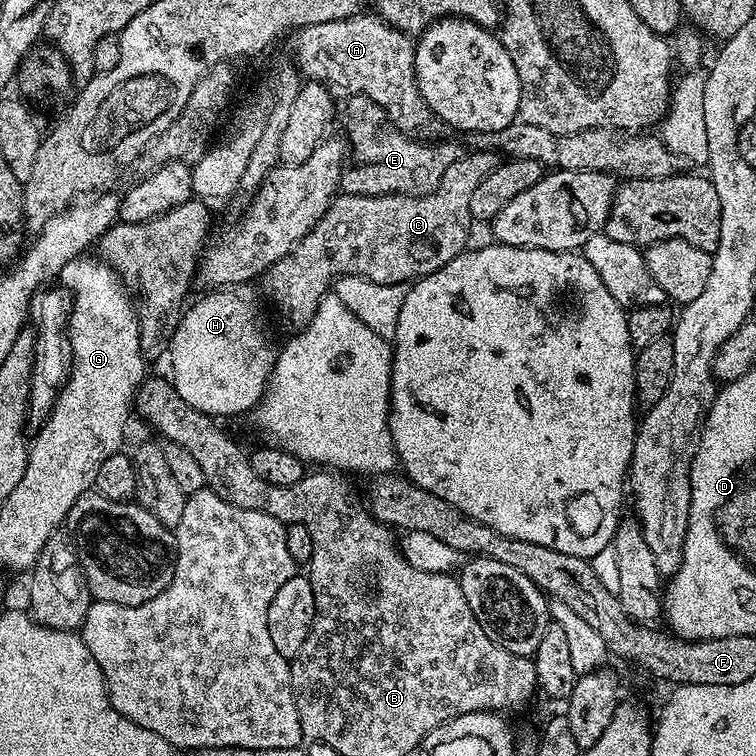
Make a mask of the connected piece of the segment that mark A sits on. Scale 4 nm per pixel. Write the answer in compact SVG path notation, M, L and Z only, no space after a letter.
M359 14L334 22L318 22L316 25L307 25L299 29L297 36L300 37L296 40L296 56L294 55L299 71L309 81L325 84L333 94L340 91L341 97L344 98L349 96L370 98L373 104L384 111L385 121L397 128L403 136L425 142L436 142L447 137L444 135L449 135L448 125L443 120L439 120L430 110L430 106L418 90L415 79L410 75L413 73L413 41L405 33L399 32L397 28L381 20L379 15L366 15Z

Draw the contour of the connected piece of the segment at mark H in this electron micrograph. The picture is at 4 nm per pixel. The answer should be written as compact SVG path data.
M251 283L220 286L208 290L201 300L193 299L185 307L170 342L172 387L187 404L194 406L194 410L202 410L213 418L236 416L239 412L251 413L263 398L268 380L272 377L272 367L276 365L277 349L272 348L267 334L260 329L262 300L257 289L255 292L252 287Z

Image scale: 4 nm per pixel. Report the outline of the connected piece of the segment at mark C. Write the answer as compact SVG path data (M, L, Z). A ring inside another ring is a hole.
M468 150L458 162L454 162L454 166L446 169L440 184L424 196L403 196L397 192L385 196L344 192L333 196L324 217L281 260L271 264L262 273L263 299L267 303L269 300L293 324L293 329L299 330L305 324L311 324L318 310L318 302L323 296L329 295L330 289L341 277L360 276L372 283L407 285L446 266L446 262L469 247L468 227L474 224L470 214L470 194L474 194L478 182L482 182L486 174L496 169L497 163L495 152Z

